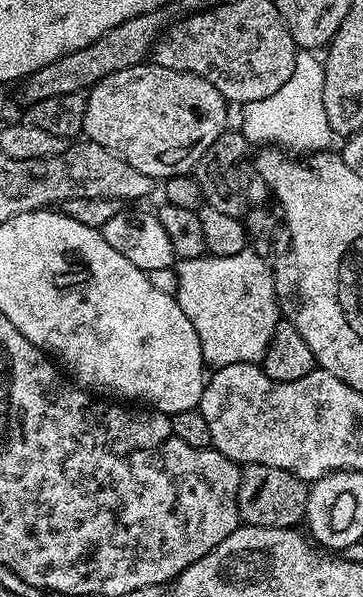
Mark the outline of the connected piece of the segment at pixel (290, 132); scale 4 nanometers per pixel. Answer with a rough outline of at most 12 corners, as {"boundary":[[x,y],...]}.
{"boundary":[[297,51],[290,79],[248,104],[251,143],[294,154],[334,140],[325,72]]}

